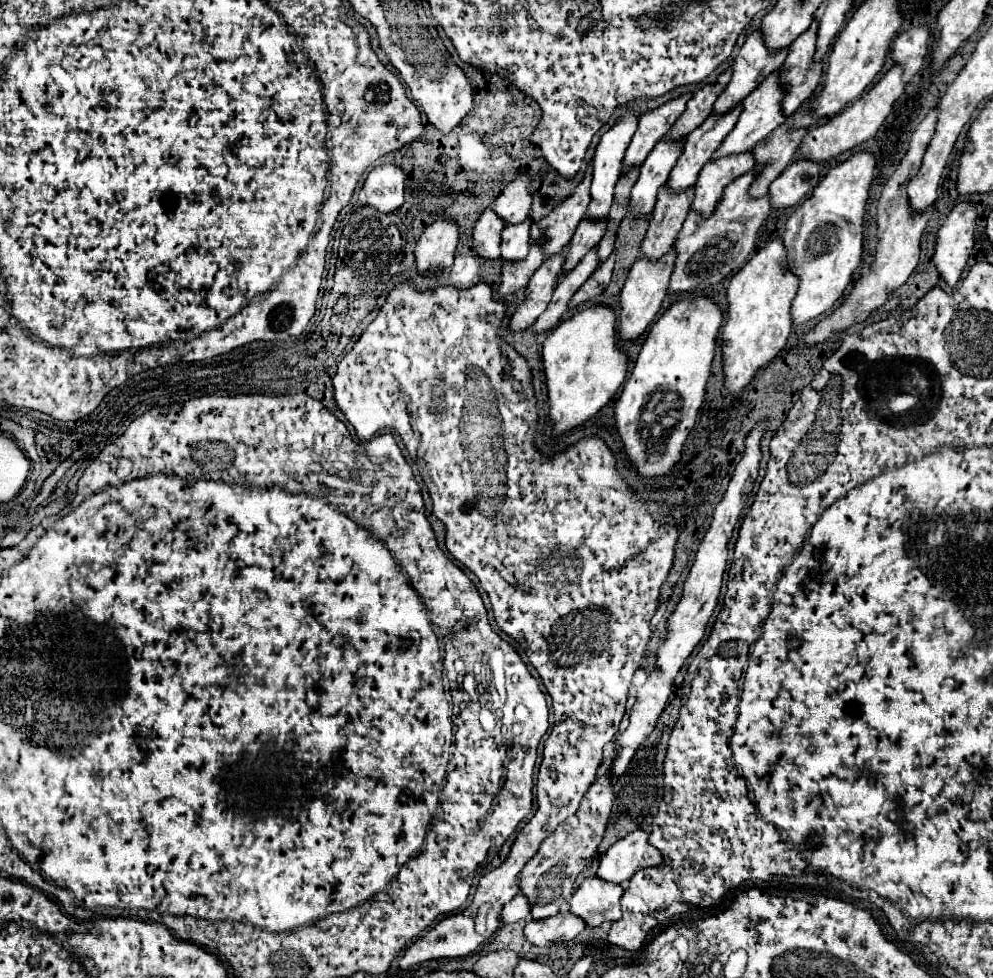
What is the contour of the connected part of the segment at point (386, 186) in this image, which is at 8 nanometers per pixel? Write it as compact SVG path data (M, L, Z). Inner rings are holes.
M383 165L373 169L365 183L365 205L379 213L395 213L403 205L405 173L395 165Z

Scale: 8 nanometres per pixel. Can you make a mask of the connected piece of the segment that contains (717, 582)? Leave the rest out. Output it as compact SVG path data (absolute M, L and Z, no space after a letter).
M761 421L755 427L755 431L751 431L751 435L747 437L745 455L737 463L735 473L733 473L733 477L729 481L729 487L727 487L723 499L719 501L719 505L715 507L715 513L713 513L713 521L709 525L709 531L705 533L703 541L699 543L695 561L693 561L693 565L689 569L689 575L685 579L685 585L683 585L681 601L675 607L675 611L671 613L671 617L667 619L667 639L665 639L665 643L657 651L655 669L647 677L647 683L637 689L637 701L635 701L635 705L629 711L629 725L615 739L615 743L619 745L619 749L617 749L617 753L615 753L615 757L613 757L611 765L609 765L611 783L615 783L617 777L621 777L627 771L633 755L643 745L643 741L649 737L649 733L655 729L655 725L657 725L657 721L659 721L659 717L661 717L661 713L663 713L663 709L667 705L667 699L671 695L671 683L673 683L673 679L677 677L679 669L683 667L685 659L691 655L691 651L695 649L695 645L705 635L705 625L707 625L713 609L717 607L719 589L721 589L721 581L723 581L723 571L727 567L727 543L729 543L729 539L733 535L733 527L735 527L735 523L737 523L743 507L747 505L749 493L753 491L753 483L757 479L759 461L761 461L759 443L761 443L761 439L765 435L765 429L767 429L767 421Z

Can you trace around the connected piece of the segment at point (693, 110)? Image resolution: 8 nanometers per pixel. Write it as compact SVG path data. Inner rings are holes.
M727 69L725 73L721 73L719 79L717 79L717 83L705 85L699 91L693 93L693 97L687 103L687 109L675 121L673 129L667 135L671 141L681 141L681 137L685 137L693 129L697 129L697 125L701 125L701 121L705 121L705 117L709 117L709 113L713 109L713 103L717 101L717 97L725 91L725 87L729 83L729 73L731 73L731 69Z

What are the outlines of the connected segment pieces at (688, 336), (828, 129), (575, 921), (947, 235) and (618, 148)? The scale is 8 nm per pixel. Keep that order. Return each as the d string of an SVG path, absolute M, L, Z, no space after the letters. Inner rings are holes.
M685 295L685 297L679 297L679 301L671 305L671 309L665 311L663 317L651 325L649 335L635 361L633 373L625 383L623 393L613 409L617 435L623 441L623 449L629 457L629 463L637 469L641 477L647 477L647 479L665 477L679 463L683 455L683 445L687 441L689 431L695 425L697 411L703 403L705 385L711 375L711 363L715 357L715 337L719 333L721 321L723 321L721 309L711 299Z
M895 65L857 103L851 103L847 109L843 109L841 113L831 117L827 123L817 125L815 129L809 129L809 133L801 139L801 145L797 149L795 159L821 163L821 161L829 161L831 157L837 157L837 155L841 155L845 151L851 151L857 145L869 141L877 133L877 129L885 121L885 117L891 113L893 103L903 95L903 91L905 91L905 83L901 81L901 67Z
M559 913L557 917L549 917L549 921L531 921L525 925L523 933L531 945L545 947L551 943L571 941L585 929L585 923L571 913Z
M959 203L945 217L941 229L937 231L933 263L941 279L949 287L955 287L963 267L973 255L975 227L977 227L975 207L969 203Z
M627 111L625 117L615 125L611 127L603 137L601 137L601 143L595 151L595 157L593 157L593 183L591 183L591 203L589 203L589 209L585 211L583 219L589 219L589 221L603 221L607 215L609 215L609 205L613 203L613 189L615 189L615 183L619 181L619 175L621 175L621 161L625 157L625 149L637 129L637 115Z

